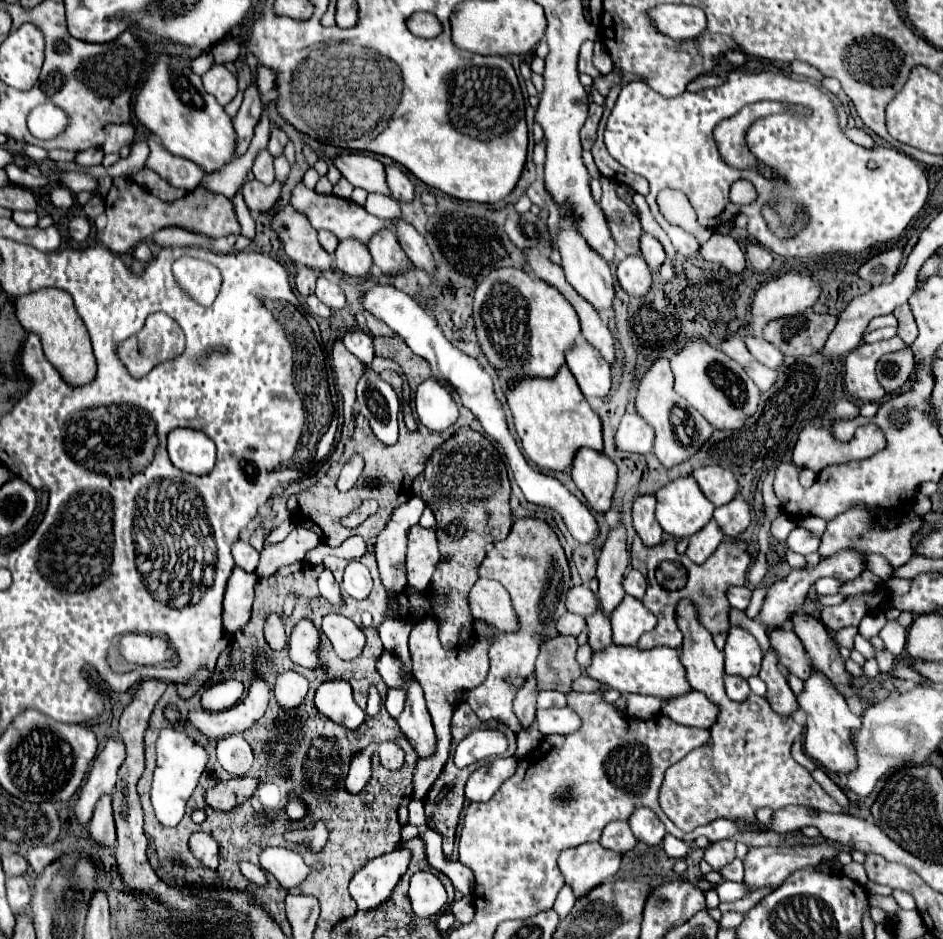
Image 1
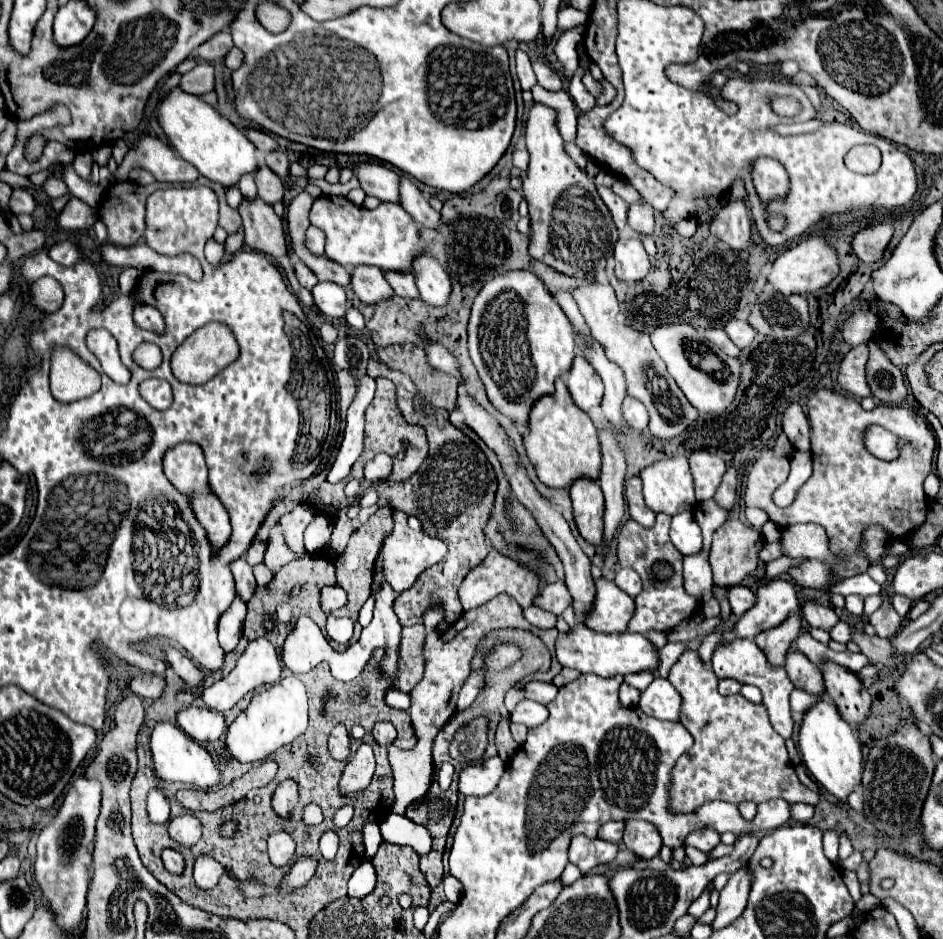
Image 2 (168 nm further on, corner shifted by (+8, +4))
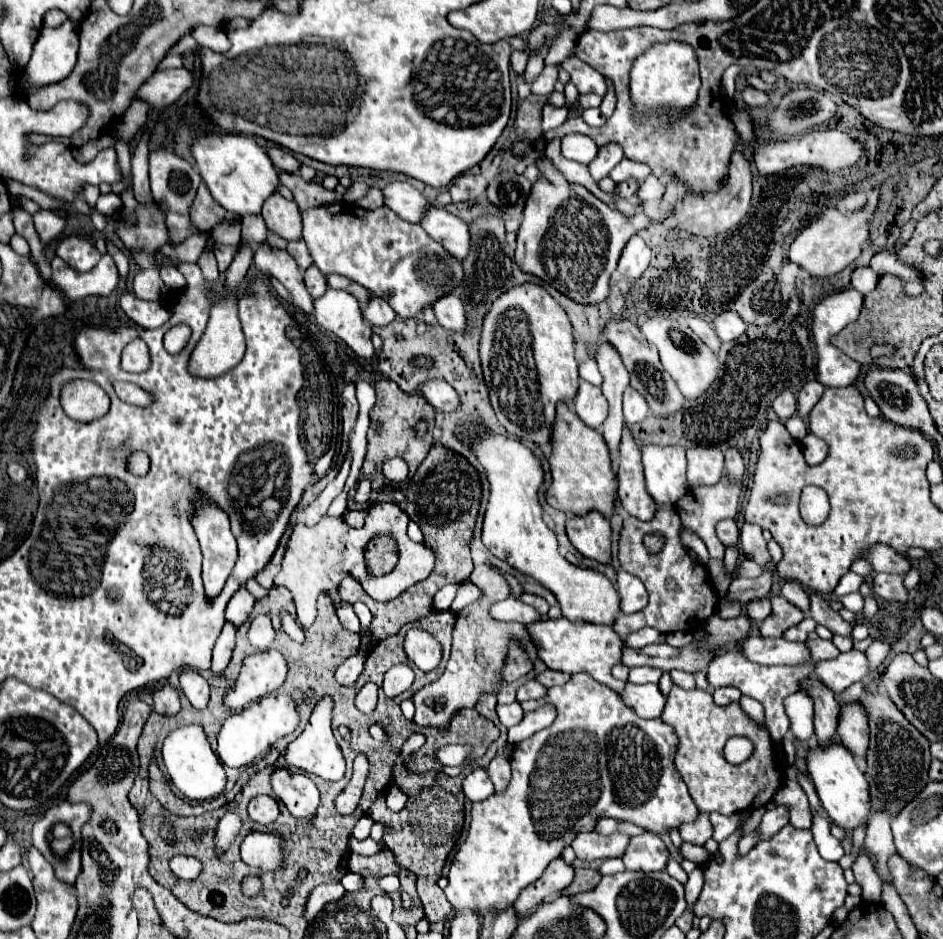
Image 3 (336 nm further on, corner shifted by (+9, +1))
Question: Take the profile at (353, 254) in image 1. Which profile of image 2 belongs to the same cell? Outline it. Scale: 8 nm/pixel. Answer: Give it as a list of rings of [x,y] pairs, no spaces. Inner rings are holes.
[[[365,264],[353,268],[353,272],[351,272],[351,288],[359,296],[359,300],[365,302],[365,304],[381,302],[381,300],[387,300],[387,298],[393,296],[391,286],[383,278],[383,272],[379,268],[365,266]]]

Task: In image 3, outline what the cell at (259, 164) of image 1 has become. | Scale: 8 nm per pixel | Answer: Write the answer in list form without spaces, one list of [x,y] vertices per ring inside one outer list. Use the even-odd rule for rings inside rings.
[[[274,193],[262,207],[262,217],[266,229],[270,233],[280,235],[286,241],[300,241],[302,239],[302,219],[300,209],[294,201],[284,199],[280,193]]]

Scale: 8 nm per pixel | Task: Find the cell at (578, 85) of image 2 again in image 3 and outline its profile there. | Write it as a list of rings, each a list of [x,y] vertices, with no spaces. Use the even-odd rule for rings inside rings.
[[[576,57],[564,59],[560,65],[570,75],[570,81],[576,85],[578,93],[606,93],[608,91],[606,79],[598,71],[582,63],[580,59]]]

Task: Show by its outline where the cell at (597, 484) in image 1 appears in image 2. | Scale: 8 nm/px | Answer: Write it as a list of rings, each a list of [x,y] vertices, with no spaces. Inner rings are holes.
[[[577,478],[571,488],[573,514],[581,536],[591,544],[601,544],[603,536],[603,492],[597,480]]]

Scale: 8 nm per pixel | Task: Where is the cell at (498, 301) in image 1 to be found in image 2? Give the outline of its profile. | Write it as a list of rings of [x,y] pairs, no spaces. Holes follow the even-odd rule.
[[[527,270],[497,274],[481,288],[471,306],[467,334],[469,334],[469,356],[485,384],[489,400],[501,414],[509,416],[521,428],[527,426],[525,420],[529,416],[533,402],[543,394],[553,392],[555,378],[567,372],[575,358],[575,332],[569,318],[565,316],[557,300],[551,296],[551,292],[543,286],[543,282]]]

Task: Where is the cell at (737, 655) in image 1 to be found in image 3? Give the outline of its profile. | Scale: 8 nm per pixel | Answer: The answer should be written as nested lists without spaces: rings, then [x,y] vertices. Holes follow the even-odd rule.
[[[820,637],[814,639],[814,641],[808,639],[808,641],[806,641],[806,647],[808,647],[808,651],[810,651],[810,661],[808,661],[808,663],[800,663],[800,665],[772,665],[772,667],[748,663],[748,661],[740,655],[738,649],[732,649],[732,651],[728,651],[728,653],[724,653],[724,655],[720,655],[720,657],[714,657],[714,659],[710,661],[706,679],[708,679],[710,687],[714,687],[714,689],[718,689],[718,687],[736,687],[736,689],[740,689],[742,695],[760,701],[762,707],[764,707],[766,727],[768,727],[768,731],[770,731],[770,737],[772,737],[774,741],[780,741],[780,739],[788,733],[788,729],[790,729],[790,721],[788,721],[788,717],[786,717],[786,713],[784,713],[784,705],[782,705],[784,699],[786,699],[788,695],[792,695],[792,693],[798,691],[798,687],[800,687],[800,683],[804,681],[804,677],[810,677],[810,675],[814,673],[814,665],[816,665],[818,661],[834,659],[834,657],[840,655],[840,651],[836,649],[836,645],[834,645],[832,641],[826,641],[826,639],[820,639]]]

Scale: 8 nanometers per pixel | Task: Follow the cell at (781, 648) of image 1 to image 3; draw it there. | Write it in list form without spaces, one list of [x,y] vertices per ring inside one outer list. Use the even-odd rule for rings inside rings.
[[[816,679],[802,681],[802,689],[806,689],[814,699],[814,725],[816,725],[816,739],[820,747],[824,743],[834,743],[838,715],[840,715],[840,705],[836,701],[836,695]]]

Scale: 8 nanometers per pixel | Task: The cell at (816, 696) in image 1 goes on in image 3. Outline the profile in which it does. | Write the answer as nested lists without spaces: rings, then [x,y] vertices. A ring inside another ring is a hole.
[[[832,743],[830,747],[816,747],[808,755],[808,773],[816,785],[822,809],[826,811],[832,825],[844,831],[854,831],[864,827],[870,817],[870,793],[864,773],[856,767],[854,755],[842,747],[842,743]]]

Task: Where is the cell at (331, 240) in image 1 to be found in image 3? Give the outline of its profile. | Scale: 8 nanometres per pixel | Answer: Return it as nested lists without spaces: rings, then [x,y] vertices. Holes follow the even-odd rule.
[[[302,239],[300,241],[294,241],[294,243],[288,243],[288,249],[286,251],[292,255],[292,259],[298,263],[298,267],[302,271],[306,271],[312,265],[312,257],[310,257],[310,253],[306,249],[306,243]]]

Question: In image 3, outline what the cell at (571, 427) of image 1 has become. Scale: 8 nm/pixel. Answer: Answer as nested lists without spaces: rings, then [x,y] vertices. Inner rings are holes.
[[[558,403],[556,427],[552,429],[552,455],[548,457],[552,471],[552,487],[546,493],[548,505],[558,511],[584,517],[590,511],[598,511],[606,519],[612,517],[616,505],[616,473],[612,469],[612,459],[608,447],[596,431],[582,423],[582,419],[572,413],[566,403]]]

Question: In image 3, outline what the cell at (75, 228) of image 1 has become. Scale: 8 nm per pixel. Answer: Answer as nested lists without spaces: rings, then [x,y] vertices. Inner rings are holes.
[[[42,209],[32,215],[32,221],[34,221],[34,227],[44,245],[50,245],[62,233],[62,229],[66,225],[64,215],[54,213],[54,211],[42,211]]]

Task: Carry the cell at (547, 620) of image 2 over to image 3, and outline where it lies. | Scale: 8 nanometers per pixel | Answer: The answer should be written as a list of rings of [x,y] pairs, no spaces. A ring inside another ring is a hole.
[[[506,597],[498,603],[494,603],[490,607],[490,615],[496,621],[518,621],[522,625],[528,625],[528,623],[534,623],[540,619],[540,615],[536,613],[534,607],[520,603],[520,599],[516,599],[516,597]]]

